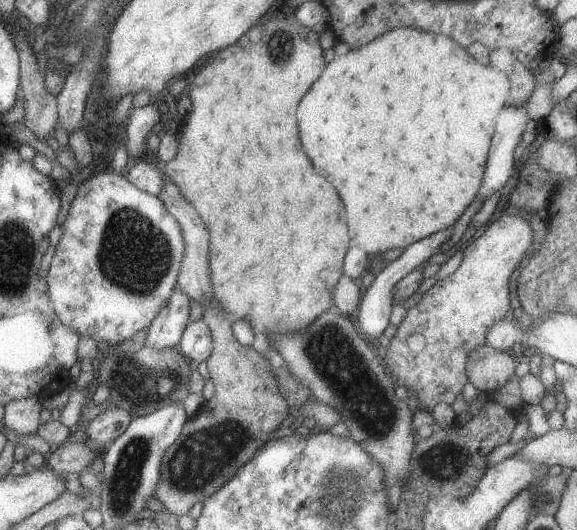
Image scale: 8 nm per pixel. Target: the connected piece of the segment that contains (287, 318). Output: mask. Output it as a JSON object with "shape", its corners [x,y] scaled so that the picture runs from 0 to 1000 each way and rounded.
{"shape":[[[496,32],[468,34],[458,47],[442,45],[435,49],[402,87],[381,92],[376,106],[362,123],[355,123],[331,153],[322,177],[328,177],[334,194],[333,209],[321,221],[314,234],[308,279],[310,285],[303,300],[293,308],[281,308],[281,323],[293,332],[303,349],[314,358],[317,372],[338,387],[345,398],[348,413],[359,425],[359,436],[376,466],[362,470],[362,500],[366,538],[371,545],[371,560],[385,577],[386,587],[404,602],[426,604],[435,611],[442,632],[482,634],[490,630],[510,630],[532,621],[560,589],[581,587],[579,542],[594,523],[598,481],[605,474],[605,440],[601,440],[601,402],[594,391],[591,372],[584,368],[581,353],[570,349],[567,338],[553,334],[532,300],[522,262],[518,262],[518,243],[515,243],[515,198],[522,183],[539,168],[546,149],[563,130],[563,109],[560,109],[560,91],[553,83],[553,68],[539,55],[530,53],[518,42],[499,40]]]}

